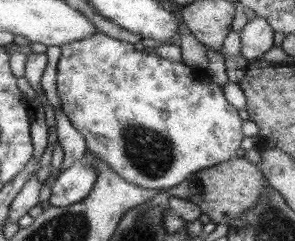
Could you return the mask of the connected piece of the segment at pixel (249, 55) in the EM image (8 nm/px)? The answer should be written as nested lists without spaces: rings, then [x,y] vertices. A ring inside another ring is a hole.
[[[254,17],[253,20],[249,20],[240,31],[240,47],[239,54],[245,61],[249,64],[261,57],[261,55],[273,46],[273,33],[274,31],[270,27],[268,20],[266,18]]]

